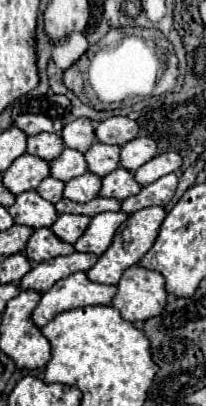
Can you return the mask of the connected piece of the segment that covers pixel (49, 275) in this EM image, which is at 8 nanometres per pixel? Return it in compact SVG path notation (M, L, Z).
M71 253L67 257L55 257L33 267L21 279L19 285L21 289L35 289L47 293L53 287L53 283L57 283L59 279L65 279L77 271L89 271L95 263L97 263L97 255L91 253Z

